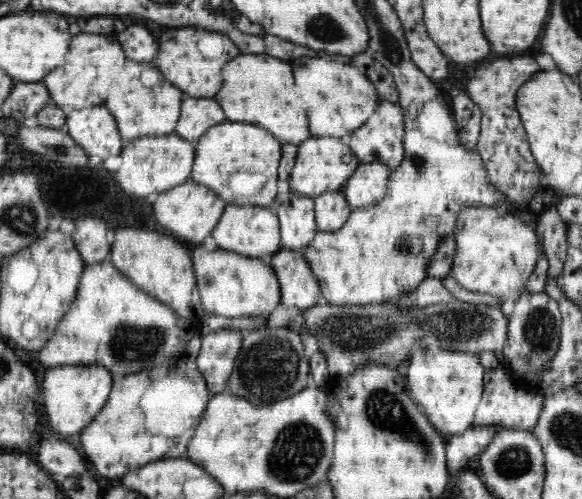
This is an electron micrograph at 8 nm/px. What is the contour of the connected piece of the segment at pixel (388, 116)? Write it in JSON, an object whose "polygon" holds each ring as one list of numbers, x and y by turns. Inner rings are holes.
{"polygon":[[380,99,376,111,346,138,360,164,380,162,392,172,404,159,404,118,399,104]]}

